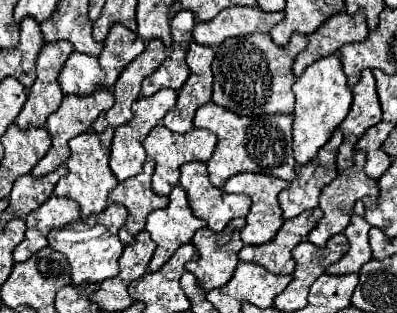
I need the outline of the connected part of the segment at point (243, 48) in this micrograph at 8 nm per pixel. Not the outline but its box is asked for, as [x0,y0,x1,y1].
[212,33,306,115]

